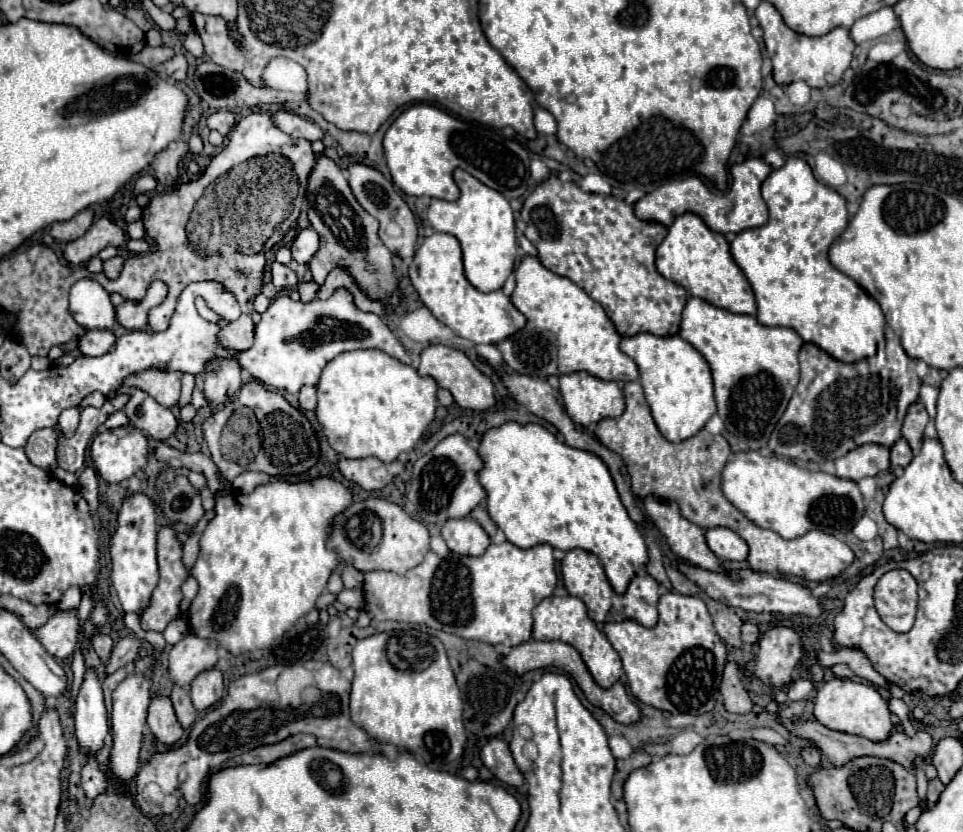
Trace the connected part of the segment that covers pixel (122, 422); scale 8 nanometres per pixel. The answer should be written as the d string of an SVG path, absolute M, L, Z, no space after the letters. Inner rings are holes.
M114 412L114 414L98 428L98 432L110 430L110 428L118 428L118 426L128 426L128 424L130 424L130 422L128 422L128 418L126 418L124 412Z

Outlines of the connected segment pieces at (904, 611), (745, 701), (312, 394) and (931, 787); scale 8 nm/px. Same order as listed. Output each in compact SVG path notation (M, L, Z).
M890 570L878 580L874 588L876 610L894 632L908 632L912 628L918 602L916 588L918 584L906 570Z
M728 662L726 668L724 668L720 694L724 698L724 708L728 712L748 714L754 706L748 692L746 692L746 688L740 682L740 670L738 670L738 664L734 664L734 662Z
M302 386L298 392L298 404L302 410L314 410L316 406L316 388L314 386Z
M938 778L930 780L928 782L928 804L936 804L936 800L938 800L938 796L940 796L942 790L944 790L944 784Z

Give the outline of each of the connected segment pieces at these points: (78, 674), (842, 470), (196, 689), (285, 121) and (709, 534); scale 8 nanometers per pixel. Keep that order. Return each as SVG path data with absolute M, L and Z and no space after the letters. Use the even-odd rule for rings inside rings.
M76 652L73 655L71 669L73 672L74 679L70 686L69 692L71 702L75 703L86 671L84 655L81 652Z
M862 444L850 450L846 456L834 460L836 476L858 482L866 476L876 476L890 468L890 448L878 444Z
M218 668L204 670L190 684L190 696L198 712L216 704L222 698L222 692L224 692L224 682L222 682L222 672Z
M276 110L272 114L272 122L286 134L290 134L292 138L306 138L306 140L322 140L324 132L320 126L316 126L314 122L294 114L294 112L286 112L286 110Z
M730 528L706 530L706 544L716 556L720 556L724 560L746 560L746 556L748 556L746 542Z

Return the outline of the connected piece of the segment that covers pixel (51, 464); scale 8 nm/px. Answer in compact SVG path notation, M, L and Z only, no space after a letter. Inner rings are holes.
M56 428L36 430L24 446L26 456L30 458L30 462L34 462L36 466L42 466L42 470L54 472L56 470L56 458L54 458L56 440L58 440L58 430Z

